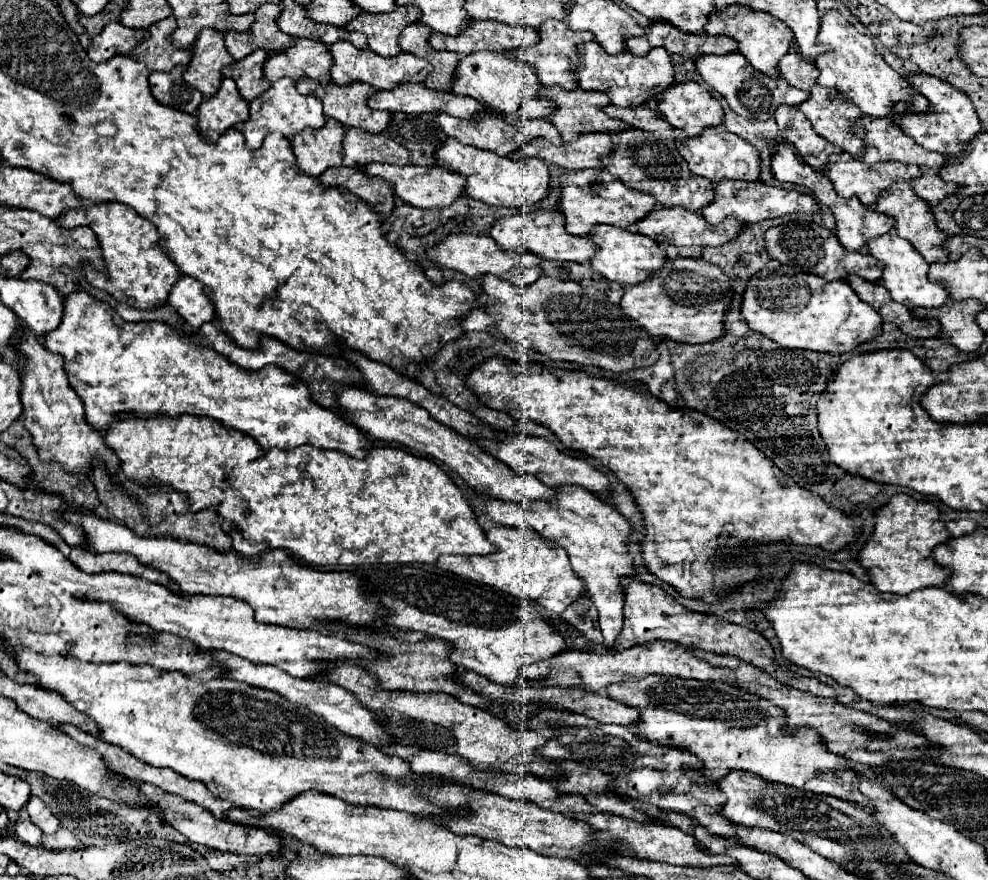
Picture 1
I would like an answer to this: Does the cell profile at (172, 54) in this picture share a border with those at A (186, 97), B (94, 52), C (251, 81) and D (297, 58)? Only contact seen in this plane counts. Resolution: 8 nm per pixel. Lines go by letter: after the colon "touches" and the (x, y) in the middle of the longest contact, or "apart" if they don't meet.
A: touches (169, 69)
B: touches (141, 41)
C: apart
D: apart

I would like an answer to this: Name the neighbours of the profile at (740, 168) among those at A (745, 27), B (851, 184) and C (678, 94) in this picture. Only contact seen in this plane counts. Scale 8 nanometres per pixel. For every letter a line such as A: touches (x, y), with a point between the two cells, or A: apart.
A: apart
B: apart
C: touches (703, 130)

